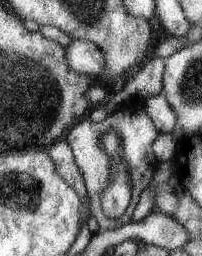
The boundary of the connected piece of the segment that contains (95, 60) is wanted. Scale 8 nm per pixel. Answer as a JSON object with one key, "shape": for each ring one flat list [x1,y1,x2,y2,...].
{"shape":[[88,40,73,41,66,49,66,64,79,74,97,79,105,68,104,52]]}

